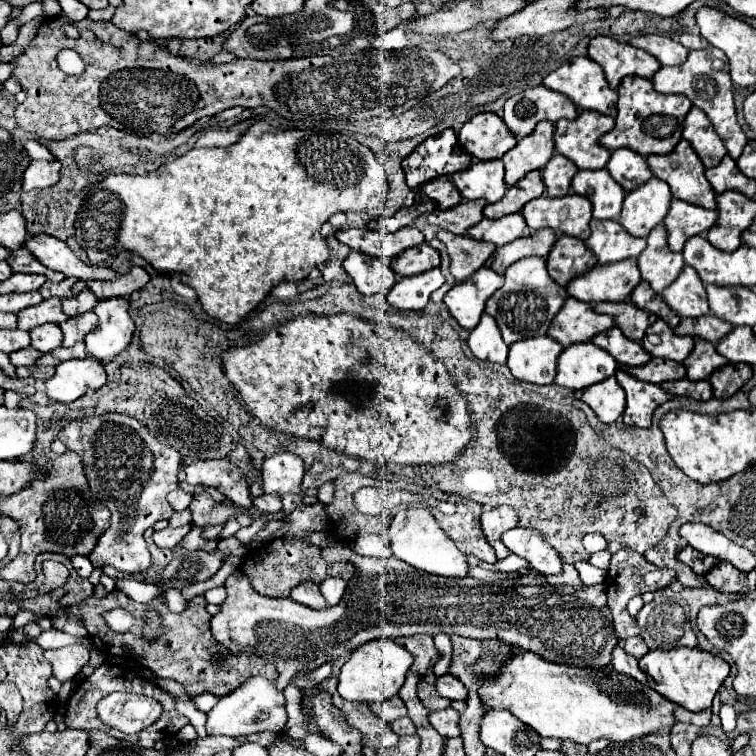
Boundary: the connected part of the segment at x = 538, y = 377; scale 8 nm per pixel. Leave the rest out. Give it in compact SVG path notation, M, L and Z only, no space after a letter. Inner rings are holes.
M548 335L516 341L514 345L510 345L508 367L520 381L550 385L554 383L556 365L562 349L564 347Z

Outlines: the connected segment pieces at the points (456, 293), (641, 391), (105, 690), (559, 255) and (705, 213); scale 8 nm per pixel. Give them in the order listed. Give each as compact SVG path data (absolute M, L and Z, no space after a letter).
M482 267L472 279L456 283L446 295L444 305L460 327L472 331L484 313L488 297L504 285L504 277L496 271Z
M616 371L616 379L626 391L626 413L622 413L624 423L632 427L652 427L654 411L672 397L658 385L644 383L626 371Z
M102 663L88 679L80 681L70 695L64 723L70 729L102 729L104 723L96 713L98 699L112 691L122 691L122 669L114 663Z
M562 235L548 253L548 273L560 285L566 285L570 279L586 273L586 269L596 263L596 255L590 255L582 241L568 235Z
M672 199L668 215L664 219L664 225L668 229L668 247L672 251L682 251L686 239L708 231L716 223L716 217L716 211Z

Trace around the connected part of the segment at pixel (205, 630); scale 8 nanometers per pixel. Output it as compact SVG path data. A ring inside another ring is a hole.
M114 589L108 597L98 599L98 597L88 597L80 603L80 615L82 615L82 623L88 631L90 643L108 653L108 655L132 655L136 657L136 661L140 665L144 665L146 669L150 669L154 675L158 677L168 677L174 679L178 683L182 683L186 687L186 693L190 697L200 695L200 693L212 693L216 697L228 695L234 689L238 689L246 679L250 679L252 675L264 675L266 679L276 681L278 673L276 667L252 653L240 653L234 655L232 651L224 649L210 633L210 619L212 615L206 611L206 599L202 595L194 597L188 607L182 613L174 613L168 609L168 603L164 599L152 599L150 603L136 603L132 601L128 595L124 595L122 591ZM122 607L126 611L132 611L136 625L130 633L116 633L112 631L106 621L104 621L104 613L110 609ZM144 611L156 611L160 615L160 627L162 633L154 639L146 639L142 635L142 627L144 627Z

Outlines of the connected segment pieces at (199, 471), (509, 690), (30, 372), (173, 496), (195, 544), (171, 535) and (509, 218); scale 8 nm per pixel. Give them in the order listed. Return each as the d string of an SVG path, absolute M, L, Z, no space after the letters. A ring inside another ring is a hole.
M200 459L186 467L186 481L190 485L216 487L228 499L232 499L242 509L252 509L252 497L248 491L246 477L242 469L232 465L228 459Z
M522 651L508 659L508 663L502 667L500 677L482 683L480 685L480 699L490 709L508 709L512 711L522 723L532 727L540 737L556 737L556 739L570 739L582 745L588 745L598 739L608 739L610 743L618 741L632 741L650 733L660 731L662 727L676 725L676 703L668 701L660 693L656 693L652 687L642 685L636 679L630 679L624 673L618 673L612 665L608 667L572 667L572 665L560 665L550 663L542 659L536 653Z
M30 365L30 367L18 367L16 369L16 377L24 379L24 377L34 377L34 379L48 379L54 375L54 367L38 367L38 365Z
M176 487L174 491L168 493L168 503L172 505L174 511L182 511L182 509L188 509L188 503L192 501L192 495L184 493L180 487Z
M194 527L194 529L188 533L188 537L182 541L182 547L186 547L186 549L216 551L216 545L218 545L218 541L208 541L208 539L204 539L204 537L202 537L202 529L198 529L198 527Z
M184 525L184 527L178 527L178 529L166 527L166 529L162 529L162 531L156 531L156 533L152 535L152 539L154 539L154 543L156 543L160 549L172 549L172 547L176 547L176 545L182 541L182 537L184 537L190 529L192 529L190 525Z
M512 213L500 219L482 219L478 225L468 229L468 235L476 241L490 241L494 245L506 245L514 239L528 237L530 229L520 213Z

